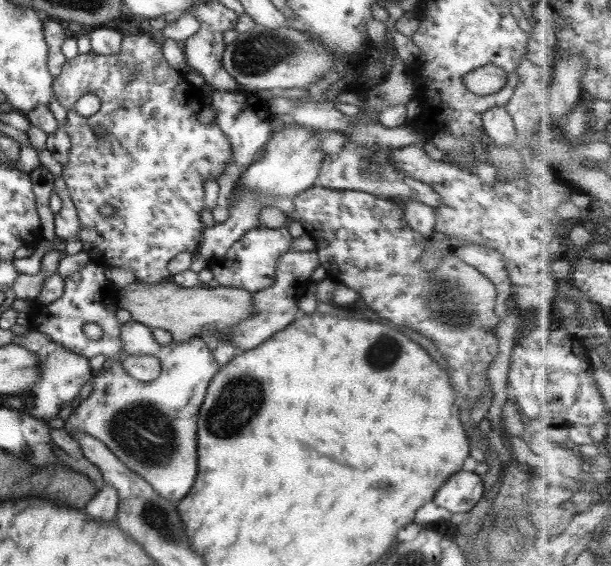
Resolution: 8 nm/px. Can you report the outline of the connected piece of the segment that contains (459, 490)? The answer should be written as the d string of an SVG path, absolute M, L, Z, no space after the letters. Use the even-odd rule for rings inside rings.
M460 470L439 486L433 502L451 514L464 513L482 503L482 493L482 476Z

